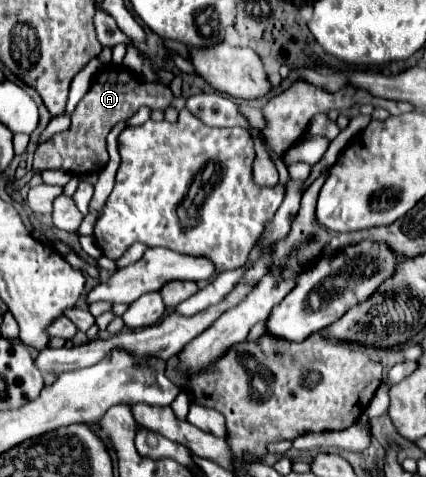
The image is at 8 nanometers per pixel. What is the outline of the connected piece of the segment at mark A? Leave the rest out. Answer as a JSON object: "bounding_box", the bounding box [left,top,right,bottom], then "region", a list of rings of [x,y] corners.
{"bounding_box":[33,64,173,176],"region":[[[107,64],[93,76],[89,92],[77,104],[71,116],[71,128],[67,132],[55,134],[51,140],[37,146],[33,168],[65,170],[75,176],[99,172],[109,162],[105,138],[117,122],[131,118],[141,106],[149,106],[151,110],[165,110],[167,106],[171,106],[171,102],[173,102],[173,92],[169,86],[145,82],[127,66]]]}

